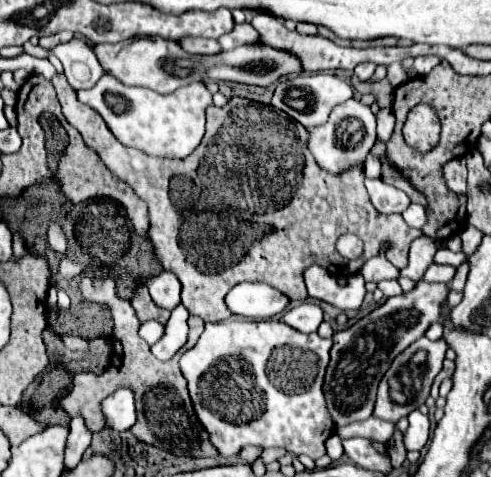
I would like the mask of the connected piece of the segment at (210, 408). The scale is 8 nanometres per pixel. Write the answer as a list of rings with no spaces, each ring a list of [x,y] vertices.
[[[265,319],[265,321],[221,321],[221,323],[209,323],[203,331],[203,335],[199,337],[197,345],[189,351],[183,353],[179,365],[181,365],[181,373],[187,379],[187,389],[189,389],[189,397],[193,401],[193,409],[197,413],[197,419],[201,421],[203,429],[209,433],[209,441],[213,443],[213,447],[219,451],[219,455],[223,457],[231,457],[237,455],[241,451],[241,447],[245,445],[255,445],[261,449],[271,449],[271,447],[279,447],[289,451],[291,455],[299,457],[299,455],[309,455],[311,459],[319,459],[325,455],[325,439],[333,433],[333,423],[327,415],[327,407],[325,407],[325,399],[321,393],[321,385],[323,385],[323,375],[329,363],[329,349],[331,349],[331,339],[321,339],[317,333],[299,333],[295,329],[291,329],[289,325],[285,325],[283,321],[275,321],[275,319]]]

